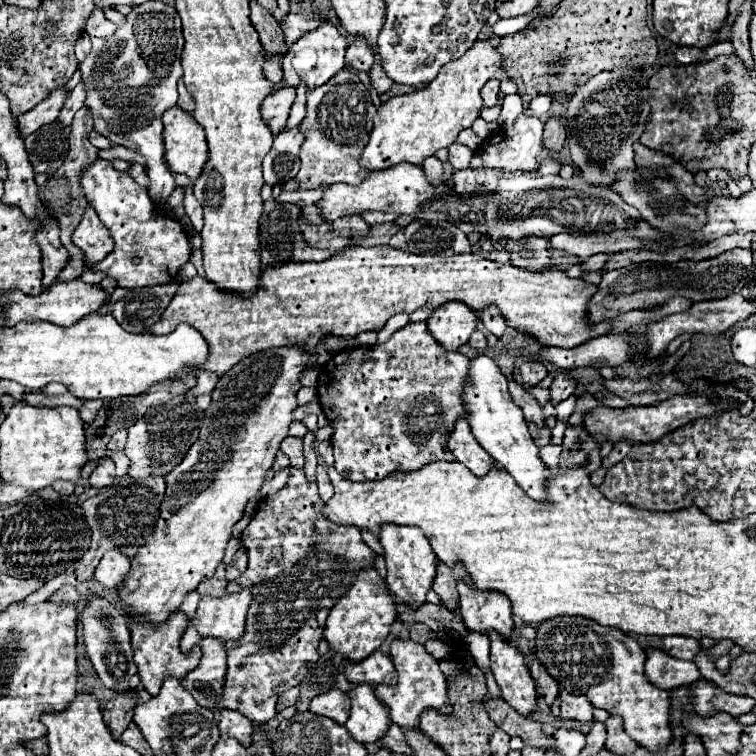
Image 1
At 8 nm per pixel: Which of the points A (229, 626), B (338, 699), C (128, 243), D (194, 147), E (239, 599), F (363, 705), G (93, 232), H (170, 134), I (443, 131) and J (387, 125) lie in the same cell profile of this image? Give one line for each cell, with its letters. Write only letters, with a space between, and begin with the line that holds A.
A E
B
C
D H
F
G
I J

